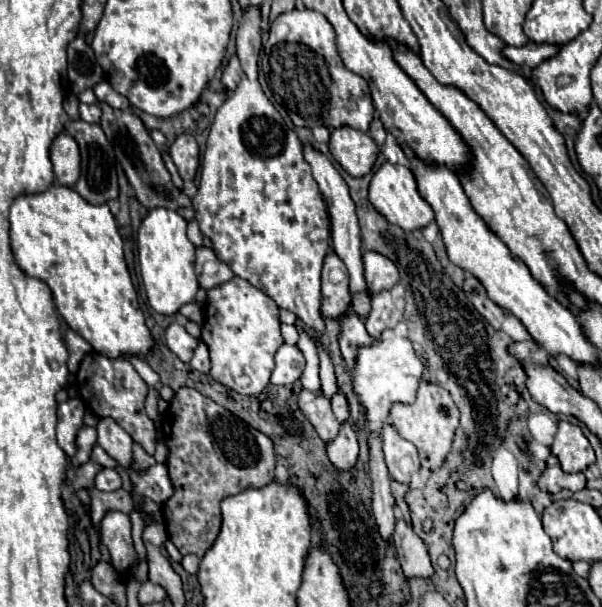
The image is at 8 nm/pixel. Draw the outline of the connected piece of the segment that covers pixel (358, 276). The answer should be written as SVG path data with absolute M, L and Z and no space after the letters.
M304 143L304 157L312 167L312 175L318 181L318 187L322 191L322 197L326 201L328 213L330 213L330 225L332 225L332 243L336 255L346 263L350 271L350 293L352 293L352 307L360 317L366 317L370 311L370 293L364 281L364 267L362 267L362 253L360 253L360 227L354 211L354 201L350 197L350 189L344 183L342 175L336 171L336 167L328 161L328 157L320 151L316 151L310 143Z

